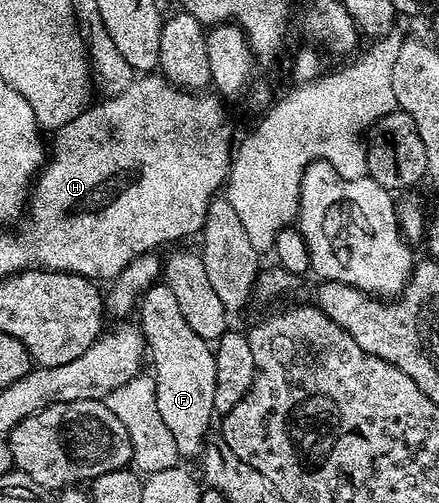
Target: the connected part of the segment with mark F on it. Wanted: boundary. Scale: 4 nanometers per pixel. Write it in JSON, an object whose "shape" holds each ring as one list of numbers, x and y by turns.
{"shape":[[160,281,149,291,144,292,138,303,138,326,146,342,146,351,150,356,151,374,155,378,158,410,162,415,166,428,173,434,174,442,181,456,199,456,206,444,208,426,216,415,214,409,214,381,216,380,216,353,213,344,207,339,198,337,194,329,190,329,186,317,182,317,182,309,178,305,178,297,168,287,167,283]]}

